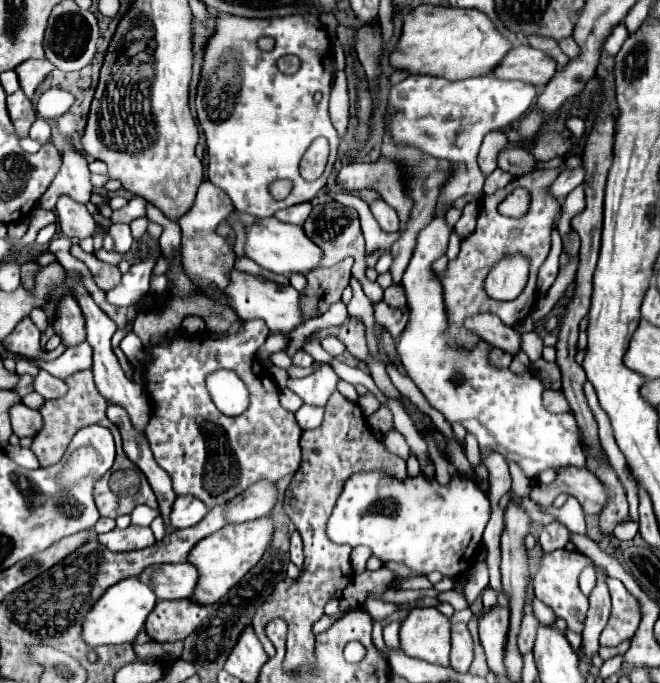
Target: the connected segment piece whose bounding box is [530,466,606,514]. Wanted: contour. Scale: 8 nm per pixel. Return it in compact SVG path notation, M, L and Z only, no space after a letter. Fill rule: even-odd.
M576 466L556 468L556 480L548 486L536 486L530 496L536 502L542 502L542 506L550 506L554 498L564 492L574 496L586 514L598 514L606 500L604 486L596 480L596 476L592 476L586 468Z

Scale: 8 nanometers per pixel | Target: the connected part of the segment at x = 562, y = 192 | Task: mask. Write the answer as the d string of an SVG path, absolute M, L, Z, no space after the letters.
M584 164L582 166L578 166L578 168L574 168L574 170L564 170L558 178L556 178L556 182L552 184L552 194L558 198L558 200L564 200L566 196L568 196L568 192L572 192L578 184L582 184L584 182L584 176L586 176L586 170L584 170Z

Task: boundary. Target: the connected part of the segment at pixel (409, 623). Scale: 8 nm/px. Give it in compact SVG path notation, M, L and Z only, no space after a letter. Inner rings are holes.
M414 608L400 626L400 646L410 658L450 664L450 622L436 608Z

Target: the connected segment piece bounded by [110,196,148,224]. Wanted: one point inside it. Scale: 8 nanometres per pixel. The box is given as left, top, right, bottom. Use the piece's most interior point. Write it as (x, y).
(136, 208)

